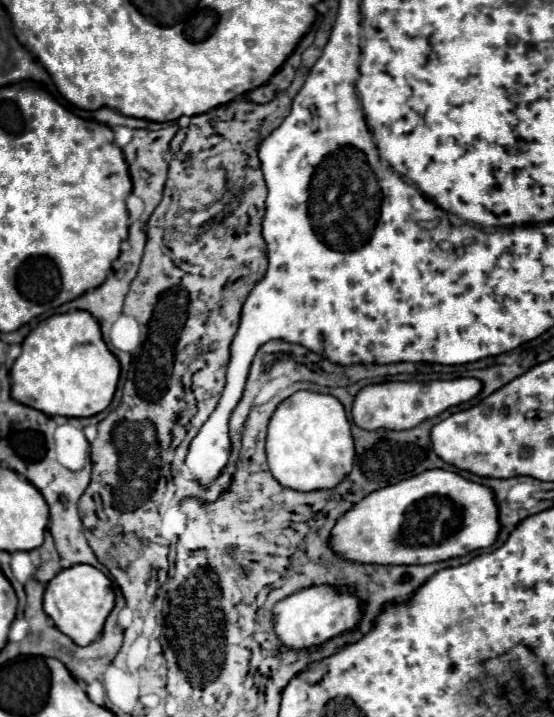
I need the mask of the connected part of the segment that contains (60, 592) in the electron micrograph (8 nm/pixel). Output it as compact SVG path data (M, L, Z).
M74 565L60 571L44 593L44 611L52 617L56 627L66 633L76 645L90 645L104 627L106 617L114 609L114 591L110 579L92 565Z

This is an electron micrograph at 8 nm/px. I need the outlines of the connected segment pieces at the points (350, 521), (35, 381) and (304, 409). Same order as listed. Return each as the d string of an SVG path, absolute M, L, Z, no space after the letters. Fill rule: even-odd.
M432 469L370 493L332 529L332 545L352 561L382 565L424 565L462 557L496 543L500 533L496 495L454 471Z
M70 311L52 315L30 331L10 377L12 397L32 409L50 417L92 417L112 403L120 377L120 361L102 341L98 321L88 311Z
M298 391L282 401L268 425L268 467L274 479L294 491L334 489L352 471L354 441L342 403L332 395Z

